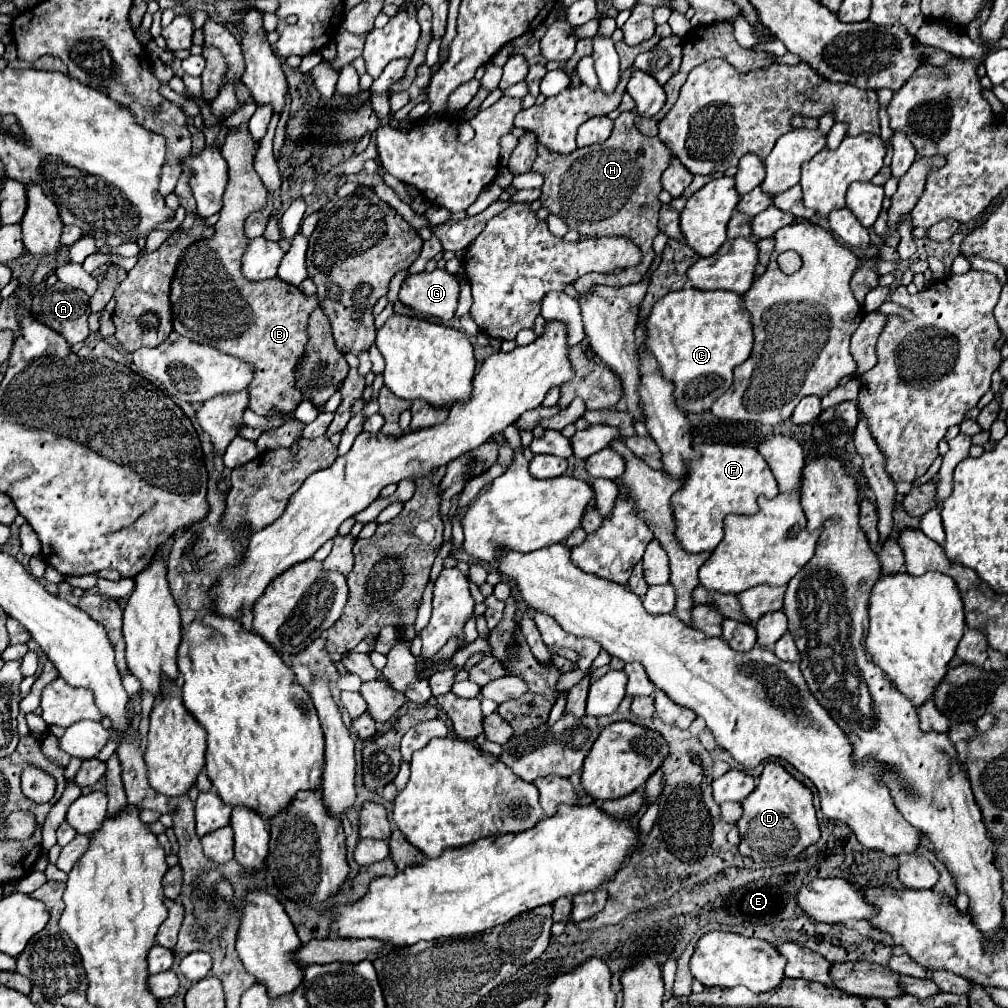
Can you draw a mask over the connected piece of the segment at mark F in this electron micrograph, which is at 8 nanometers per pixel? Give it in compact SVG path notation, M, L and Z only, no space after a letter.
M702 443L695 445L695 451L699 457L693 461L687 461L687 475L683 479L683 487L671 497L671 509L675 517L675 537L681 543L681 547L687 553L700 553L713 551L721 543L721 523L727 515L753 515L759 511L757 497L775 497L777 483L771 475L771 469L767 467L763 455L757 449L751 449L746 445L708 445L715 443Z

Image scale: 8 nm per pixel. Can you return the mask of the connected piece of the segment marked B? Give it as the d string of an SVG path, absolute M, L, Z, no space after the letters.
M247 123L227 127L221 155L229 163L229 183L223 195L219 221L213 225L213 237L191 243L179 259L171 281L171 311L173 331L195 341L211 345L227 355L253 365L253 381L247 387L249 409L257 415L267 415L269 409L295 411L301 403L301 393L295 389L293 369L303 355L307 343L309 313L319 307L317 297L305 297L295 285L279 277L265 281L249 281L241 273L243 251L249 239L243 233L243 221L251 211L265 207L267 191L253 167L257 141L251 137Z

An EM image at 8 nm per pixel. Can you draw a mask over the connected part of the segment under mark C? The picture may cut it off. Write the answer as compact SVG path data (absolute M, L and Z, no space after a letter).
M693 287L673 291L653 305L645 321L645 327L647 327L645 347L649 353L655 355L663 377L675 385L673 391L675 403L685 413L709 411L711 405L723 395L723 391L731 387L733 369L749 357L753 347L749 315L741 307L741 297L731 291L695 291Z

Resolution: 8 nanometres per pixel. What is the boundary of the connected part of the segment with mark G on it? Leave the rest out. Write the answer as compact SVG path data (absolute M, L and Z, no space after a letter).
M435 269L433 273L409 275L399 291L399 301L413 311L441 321L449 321L455 315L459 297L457 279L445 269Z

